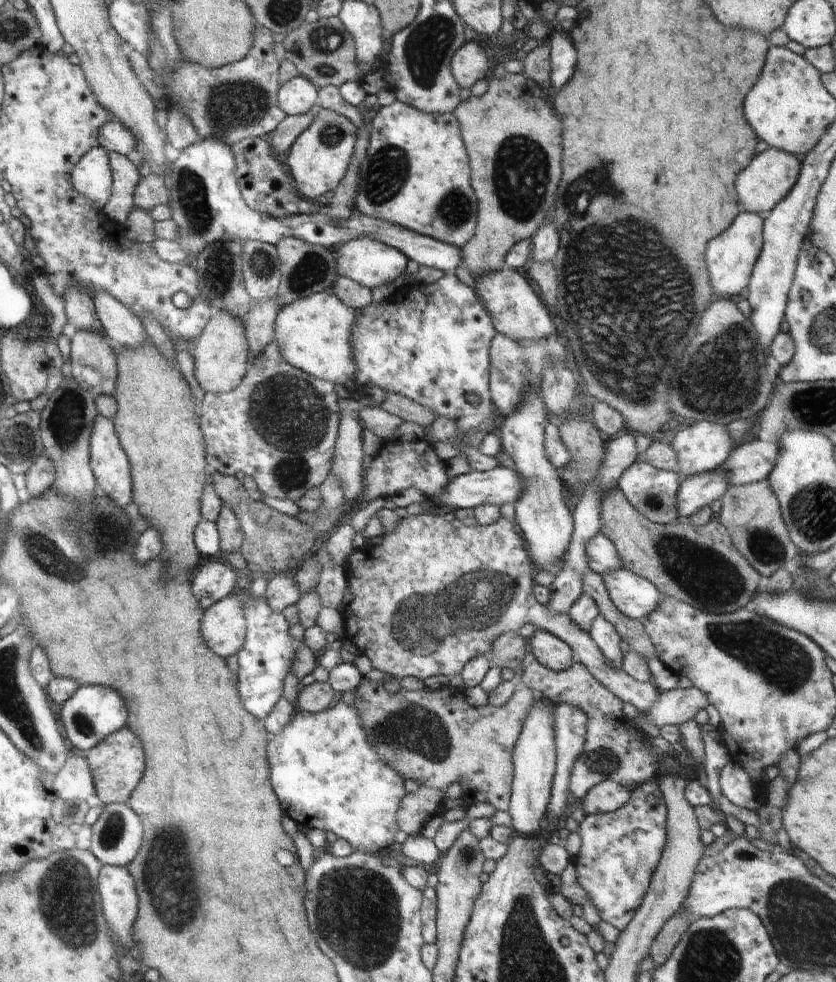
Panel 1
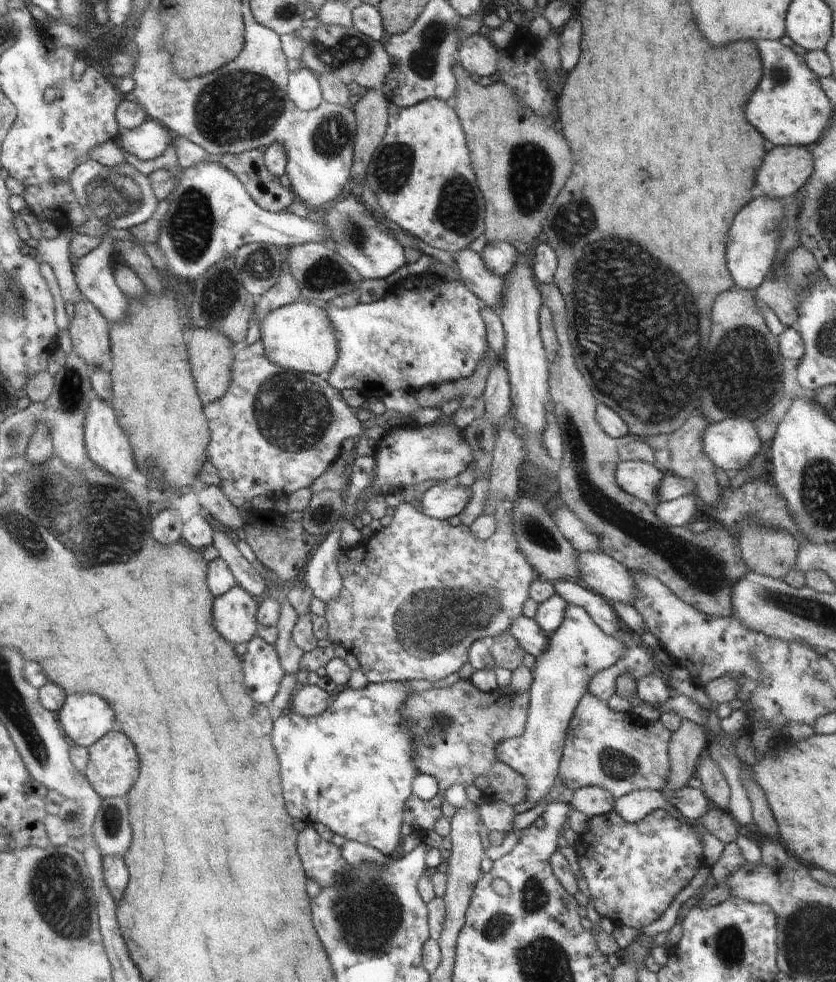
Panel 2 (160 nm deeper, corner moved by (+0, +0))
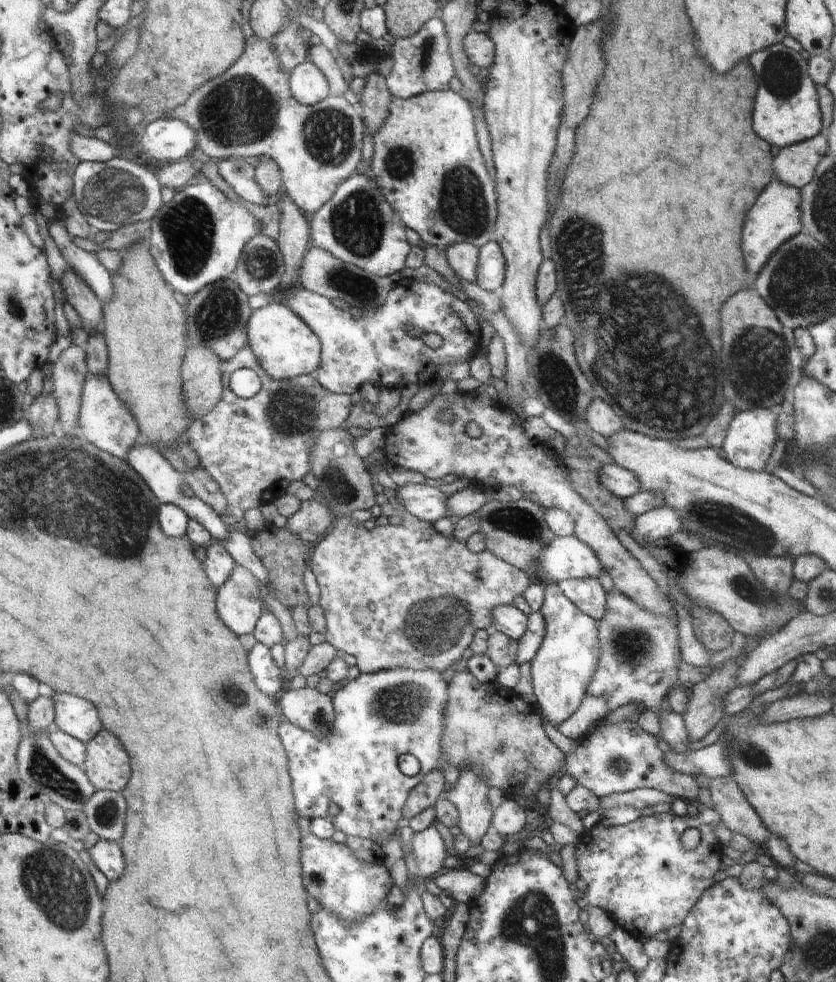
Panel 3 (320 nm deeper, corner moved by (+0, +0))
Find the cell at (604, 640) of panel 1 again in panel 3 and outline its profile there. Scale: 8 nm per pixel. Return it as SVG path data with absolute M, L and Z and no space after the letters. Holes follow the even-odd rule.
M597 578L570 579L557 585L581 611L596 621L604 614L607 594Z

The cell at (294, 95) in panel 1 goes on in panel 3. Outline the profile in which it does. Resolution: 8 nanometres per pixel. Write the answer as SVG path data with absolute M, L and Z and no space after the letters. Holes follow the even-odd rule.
M310 59L291 70L291 89L296 100L304 105L313 105L333 96L328 79Z

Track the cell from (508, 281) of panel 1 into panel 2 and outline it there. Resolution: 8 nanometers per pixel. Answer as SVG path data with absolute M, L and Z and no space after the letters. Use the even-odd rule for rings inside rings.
M467 247L453 255L460 282L464 283L486 306L499 308L503 301L505 277L496 276L483 261L482 255Z

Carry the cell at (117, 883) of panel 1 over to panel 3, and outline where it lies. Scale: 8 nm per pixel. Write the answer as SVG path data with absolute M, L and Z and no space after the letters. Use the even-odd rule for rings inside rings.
M103 838L98 840L85 853L85 858L92 861L97 869L106 874L106 878L112 882L122 876L124 872L124 856L119 843L116 841L107 841Z

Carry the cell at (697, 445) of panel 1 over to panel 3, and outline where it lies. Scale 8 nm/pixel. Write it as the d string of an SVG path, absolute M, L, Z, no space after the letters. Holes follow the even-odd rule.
M756 406L752 410L735 413L723 440L720 453L734 466L753 471L764 471L764 466L770 460L770 454L774 452L774 445L778 438L776 412Z

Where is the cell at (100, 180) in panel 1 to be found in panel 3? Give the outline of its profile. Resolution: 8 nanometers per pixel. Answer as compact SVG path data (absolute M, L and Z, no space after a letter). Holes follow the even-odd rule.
M126 158L107 161L81 161L73 174L72 196L89 226L100 231L115 231L125 224L151 219L163 205L159 180L146 169Z

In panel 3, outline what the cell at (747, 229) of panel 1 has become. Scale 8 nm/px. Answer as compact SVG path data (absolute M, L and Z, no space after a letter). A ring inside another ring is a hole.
M773 178L766 190L760 194L752 210L748 212L744 232L742 232L742 250L748 262L748 268L755 277L759 270L767 263L770 255L789 238L801 232L801 204L800 189L787 185L780 179Z

